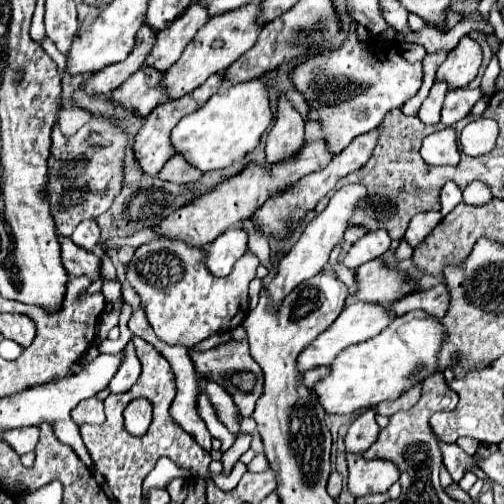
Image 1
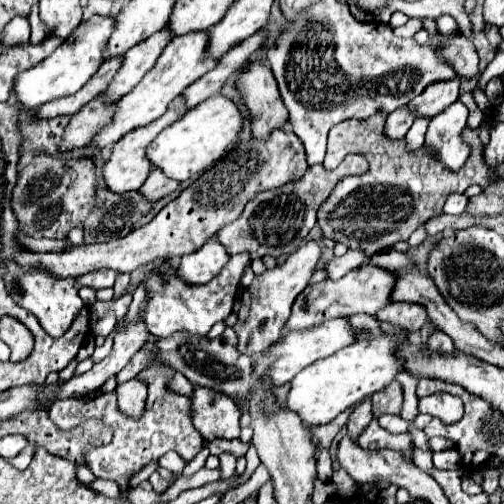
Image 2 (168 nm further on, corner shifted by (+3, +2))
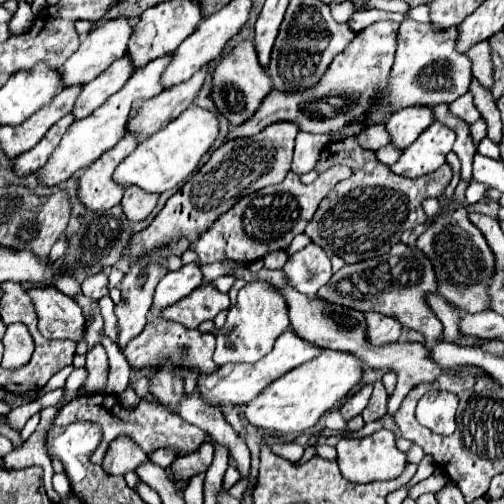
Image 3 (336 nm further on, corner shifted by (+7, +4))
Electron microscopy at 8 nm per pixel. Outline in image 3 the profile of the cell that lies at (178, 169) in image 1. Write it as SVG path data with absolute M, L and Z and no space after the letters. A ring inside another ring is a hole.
M129 187L123 193L121 207L129 221L141 221L141 219L147 219L149 213L155 209L157 199L159 199L157 193L141 193L141 189Z

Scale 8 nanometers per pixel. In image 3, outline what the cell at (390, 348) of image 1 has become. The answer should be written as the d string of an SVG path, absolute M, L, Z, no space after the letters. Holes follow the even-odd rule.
M327 349L321 353L321 357L315 357L313 361L287 371L271 385L267 385L253 401L245 405L243 413L249 425L261 427L265 431L279 431L283 435L303 433L311 429L325 411L335 407L335 403L341 403L359 383L359 379L361 361L357 361L357 357L349 357L347 353L333 353Z

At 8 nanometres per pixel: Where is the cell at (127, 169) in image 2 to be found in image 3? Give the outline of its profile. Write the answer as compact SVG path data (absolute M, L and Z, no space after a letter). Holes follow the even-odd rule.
M125 135L113 149L105 151L77 179L77 197L89 211L107 211L121 203L123 189L113 185L113 169L137 147L137 139Z

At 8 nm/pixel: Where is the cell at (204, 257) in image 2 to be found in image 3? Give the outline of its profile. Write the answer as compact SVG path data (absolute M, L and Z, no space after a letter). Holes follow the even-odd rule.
M189 263L183 265L181 271L169 271L159 285L155 287L155 295L153 295L153 305L151 305L151 313L159 315L165 307L177 303L179 299L187 297L195 287L199 287L203 283L203 275L197 267L197 263Z

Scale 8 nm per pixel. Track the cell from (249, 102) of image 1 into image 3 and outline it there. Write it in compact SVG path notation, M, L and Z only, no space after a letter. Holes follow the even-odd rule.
M191 105L167 127L157 131L153 137L141 141L137 149L117 165L113 173L113 181L121 187L135 185L145 193L163 193L167 189L173 189L181 181L185 181L187 175L195 171L201 157L209 151L217 135L219 135L219 123L215 115L211 111Z

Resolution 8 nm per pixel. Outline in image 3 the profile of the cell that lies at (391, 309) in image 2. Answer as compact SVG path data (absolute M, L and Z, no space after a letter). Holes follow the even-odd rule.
M373 311L365 313L365 321L367 321L365 337L371 345L377 345L377 347L395 343L403 329L399 321L393 321L393 317L385 317L385 315L373 313Z

